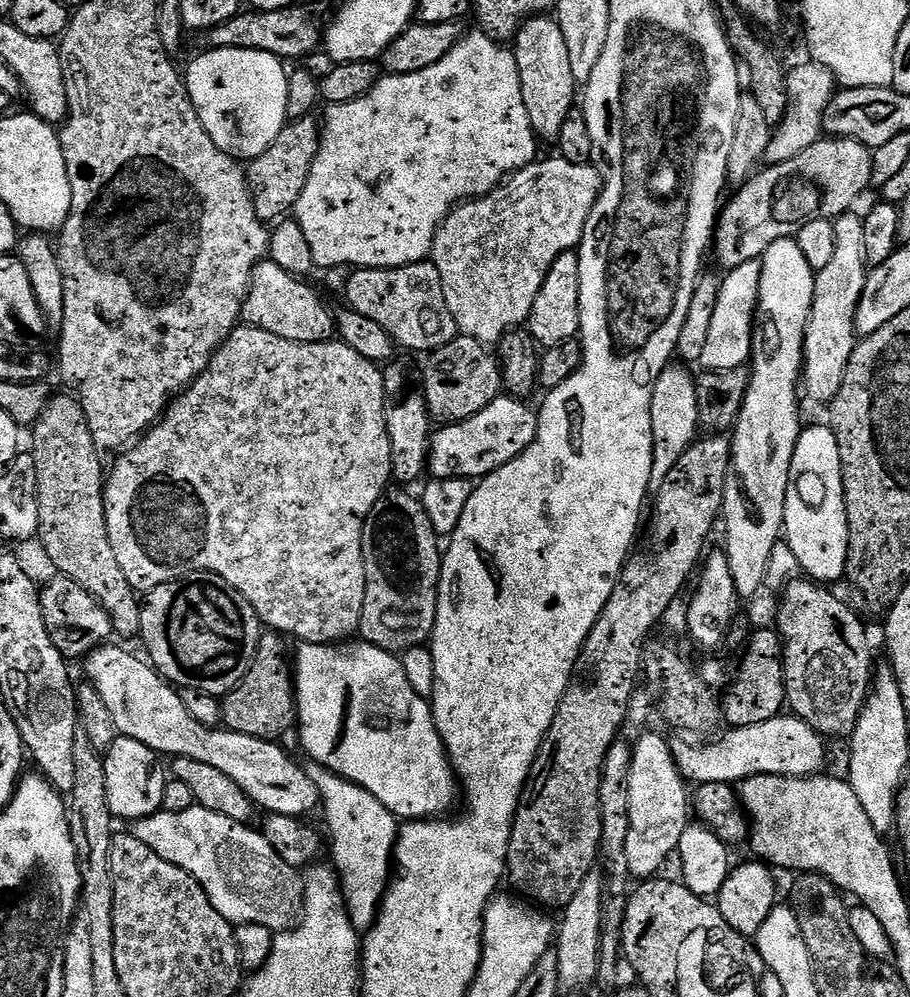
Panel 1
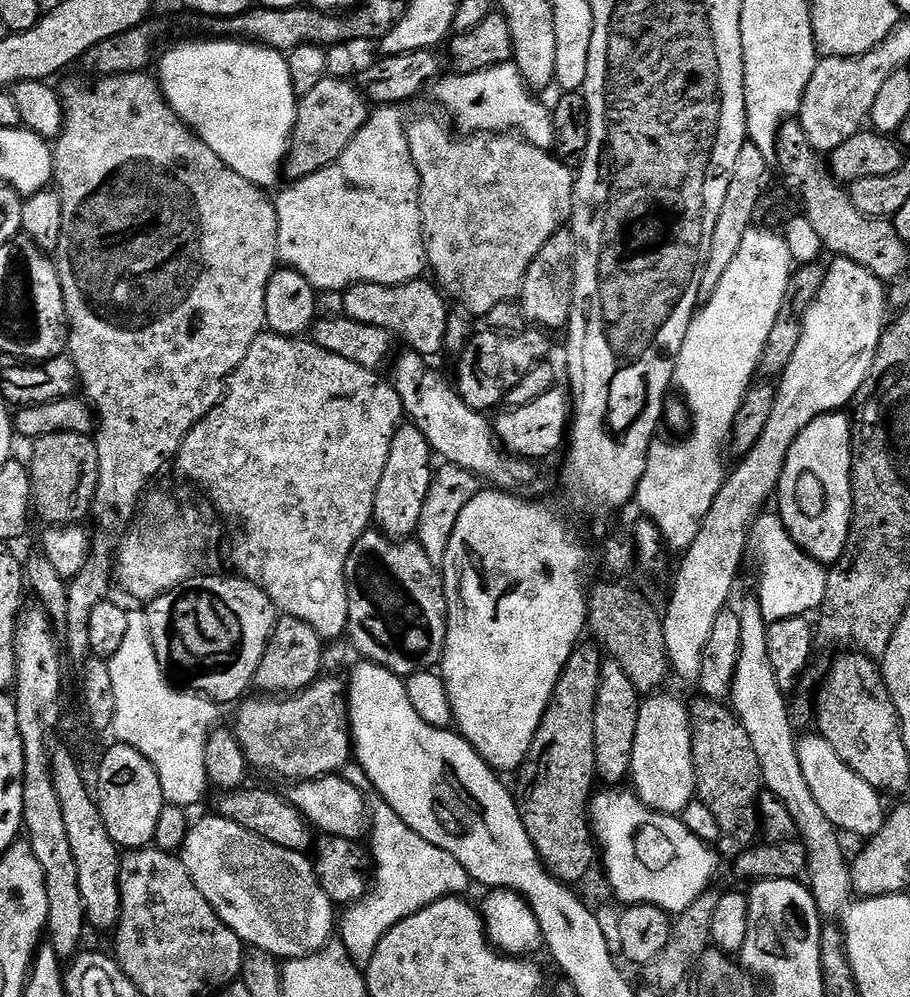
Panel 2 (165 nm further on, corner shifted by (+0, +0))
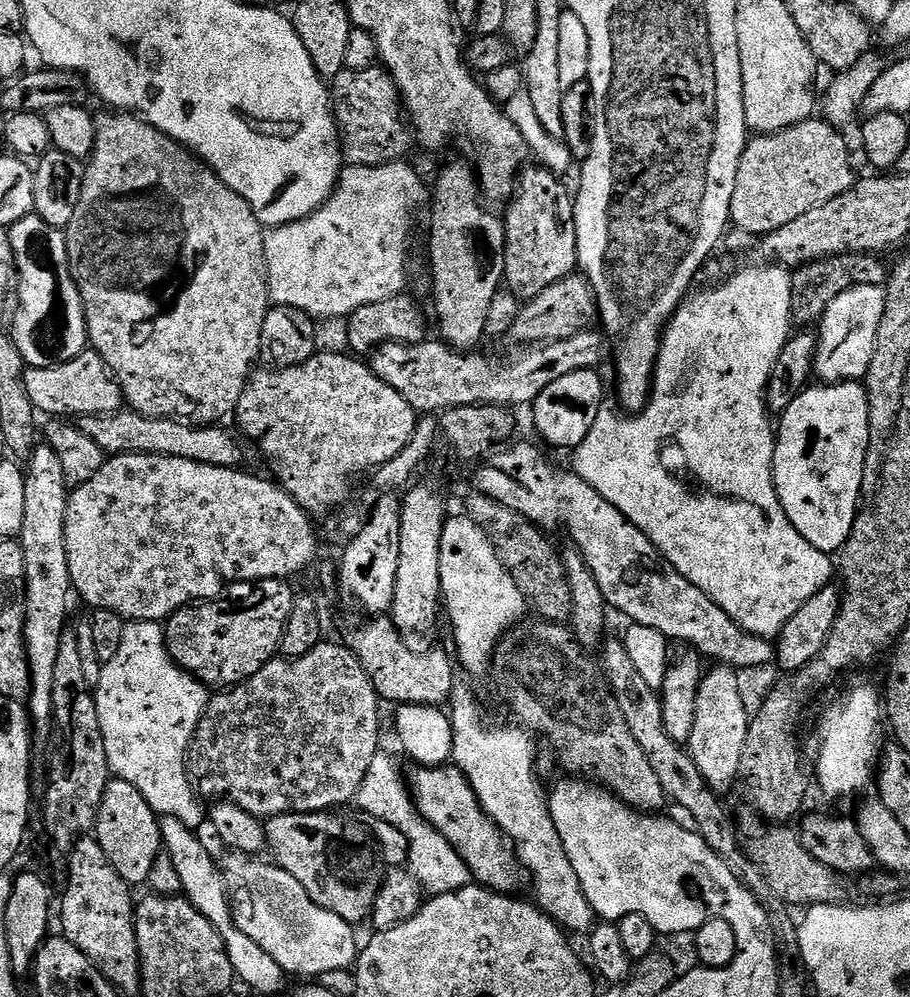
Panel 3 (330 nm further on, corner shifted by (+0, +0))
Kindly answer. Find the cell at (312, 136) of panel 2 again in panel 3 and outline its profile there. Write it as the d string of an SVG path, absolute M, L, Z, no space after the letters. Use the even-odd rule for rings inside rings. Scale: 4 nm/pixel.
M380 66L366 71L344 69L332 78L330 84L332 115L336 118L337 131L340 134L341 159L349 167L372 167L401 161L414 146L414 136L406 121L399 93L392 77Z

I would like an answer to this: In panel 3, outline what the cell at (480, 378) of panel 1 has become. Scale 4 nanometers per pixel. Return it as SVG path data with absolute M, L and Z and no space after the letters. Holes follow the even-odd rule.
M573 274L563 276L558 282L554 282L549 288L539 292L537 296L531 297L521 307L510 332L511 335L516 335L521 340L519 343L524 346L549 344L585 331L591 325L588 323L591 320L595 321L597 316L596 296L592 293L591 286L583 275Z

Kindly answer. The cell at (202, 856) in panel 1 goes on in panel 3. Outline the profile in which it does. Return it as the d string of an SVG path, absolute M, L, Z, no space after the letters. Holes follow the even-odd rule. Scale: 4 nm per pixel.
M229 851L227 855L222 860L222 871L224 885L228 887L228 902L232 905L232 921L236 923L238 930L242 930L242 934L246 934L246 938L258 942L258 946L262 946L262 950L266 950L266 954L270 954L270 958L274 958L274 962L282 966L284 973L289 977L327 978L355 965L358 959L357 929L338 918L338 914L330 914L330 910L318 906L314 898L306 894L302 882L294 878L294 874L288 874L268 858L233 851Z

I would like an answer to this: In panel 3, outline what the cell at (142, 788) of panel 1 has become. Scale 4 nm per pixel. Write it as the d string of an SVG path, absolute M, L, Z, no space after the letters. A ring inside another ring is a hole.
M109 779L96 815L94 835L114 870L118 870L129 886L143 885L147 881L150 866L154 866L154 858L158 858L162 851L160 822L150 802L146 802L130 782Z

